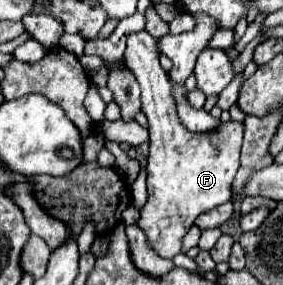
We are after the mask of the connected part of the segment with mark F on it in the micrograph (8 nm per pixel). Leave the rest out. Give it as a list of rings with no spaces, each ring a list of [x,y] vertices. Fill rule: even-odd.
[[[144,31],[144,35],[128,35],[128,47],[126,47],[126,67],[136,75],[140,89],[142,89],[142,111],[148,117],[150,123],[150,151],[146,159],[146,185],[148,185],[148,199],[146,205],[140,209],[140,219],[138,227],[146,233],[146,239],[150,247],[166,259],[172,259],[174,255],[182,253],[182,239],[188,233],[188,229],[194,225],[196,217],[230,201],[232,191],[230,185],[234,181],[234,175],[238,171],[238,157],[240,157],[240,147],[242,147],[242,135],[244,135],[244,125],[238,121],[222,123],[218,131],[214,133],[190,133],[188,129],[182,127],[176,109],[172,107],[172,95],[170,95],[170,79],[168,73],[160,67],[158,63],[158,41]]]

